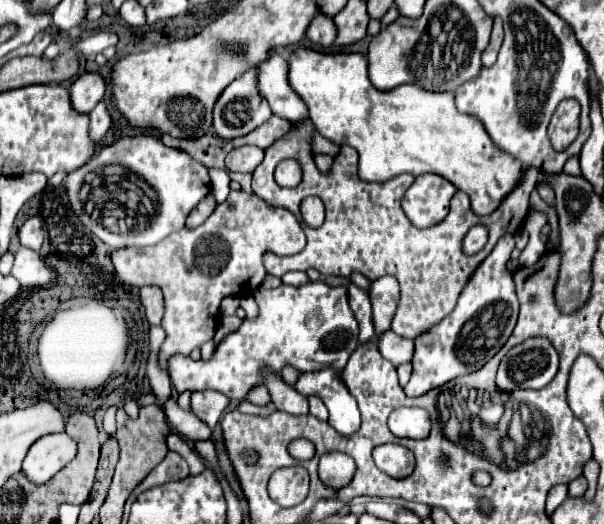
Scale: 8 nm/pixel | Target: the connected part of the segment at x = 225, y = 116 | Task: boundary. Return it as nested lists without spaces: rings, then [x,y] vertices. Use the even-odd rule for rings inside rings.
[[[255,69],[245,71],[219,95],[213,107],[213,129],[223,139],[251,133],[271,117],[265,99],[255,91]]]

